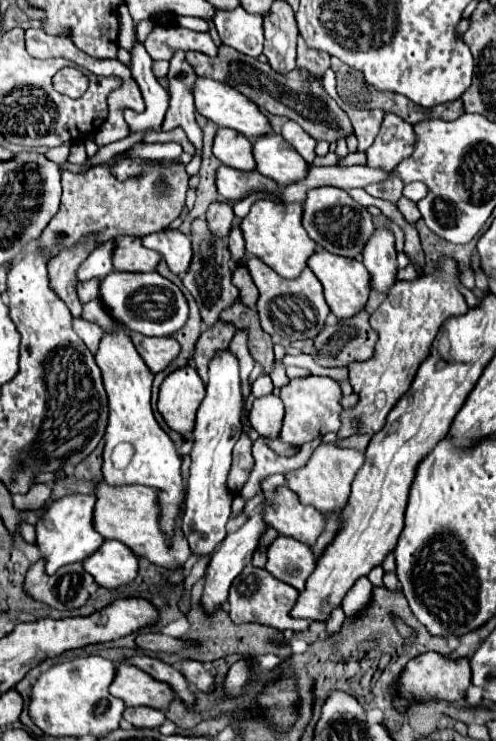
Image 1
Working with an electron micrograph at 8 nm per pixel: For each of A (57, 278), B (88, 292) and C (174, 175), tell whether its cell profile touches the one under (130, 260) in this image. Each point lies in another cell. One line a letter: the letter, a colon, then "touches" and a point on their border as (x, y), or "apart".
A: apart
B: apart
C: touches (128, 235)

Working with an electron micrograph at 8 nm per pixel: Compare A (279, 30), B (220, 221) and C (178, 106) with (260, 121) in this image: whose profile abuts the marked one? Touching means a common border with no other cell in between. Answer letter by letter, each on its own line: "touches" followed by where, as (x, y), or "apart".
A: apart
B: apart
C: touches (192, 93)

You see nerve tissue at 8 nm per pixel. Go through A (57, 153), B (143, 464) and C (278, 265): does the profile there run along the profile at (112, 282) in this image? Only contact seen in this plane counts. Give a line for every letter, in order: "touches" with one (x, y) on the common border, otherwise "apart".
A: apart
B: touches (122, 325)
C: apart

